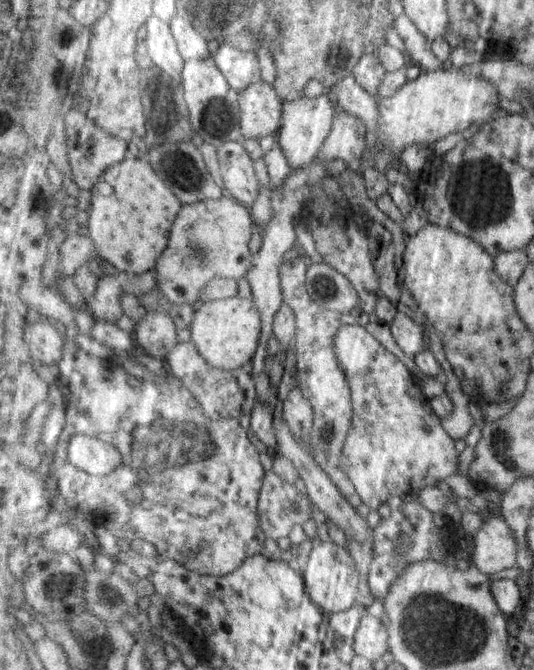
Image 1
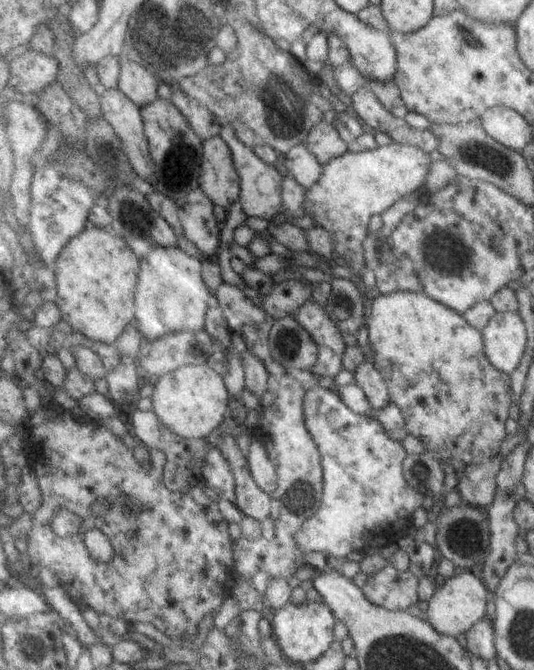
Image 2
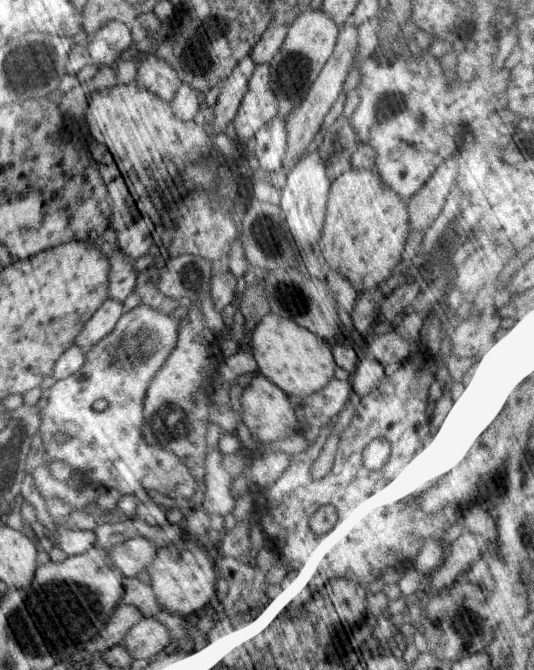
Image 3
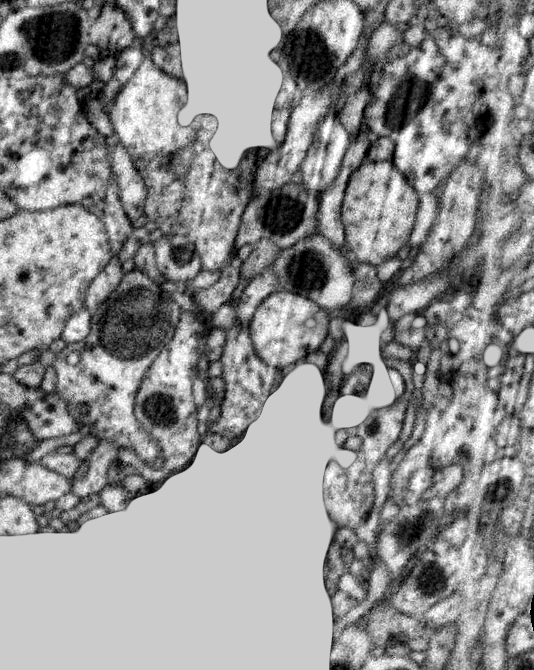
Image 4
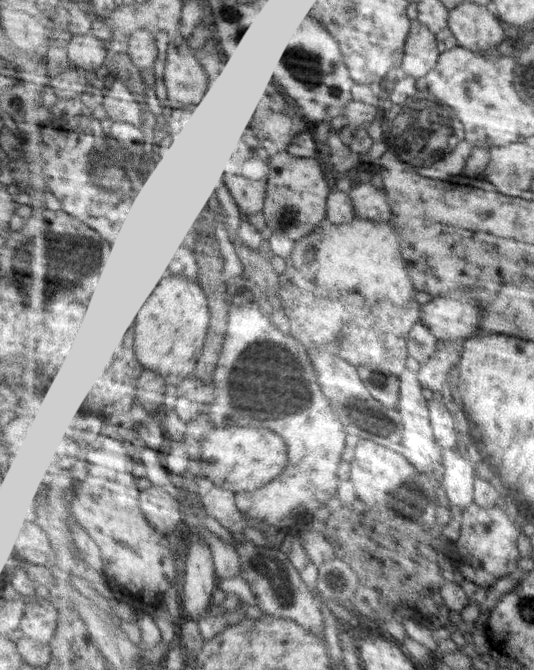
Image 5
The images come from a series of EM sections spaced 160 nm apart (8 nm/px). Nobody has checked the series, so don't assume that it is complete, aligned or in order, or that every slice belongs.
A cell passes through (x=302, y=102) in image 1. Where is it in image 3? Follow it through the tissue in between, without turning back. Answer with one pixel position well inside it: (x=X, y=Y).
(x=233, y=90)

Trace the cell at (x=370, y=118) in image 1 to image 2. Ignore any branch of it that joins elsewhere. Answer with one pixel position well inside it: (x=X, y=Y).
(x=301, y=164)

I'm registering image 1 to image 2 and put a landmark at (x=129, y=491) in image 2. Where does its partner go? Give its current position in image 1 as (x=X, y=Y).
(x=166, y=433)

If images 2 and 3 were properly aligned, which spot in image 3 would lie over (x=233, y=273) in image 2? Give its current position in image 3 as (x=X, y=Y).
(x=242, y=209)

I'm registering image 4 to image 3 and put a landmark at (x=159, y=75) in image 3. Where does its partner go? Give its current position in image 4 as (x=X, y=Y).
(x=169, y=50)

